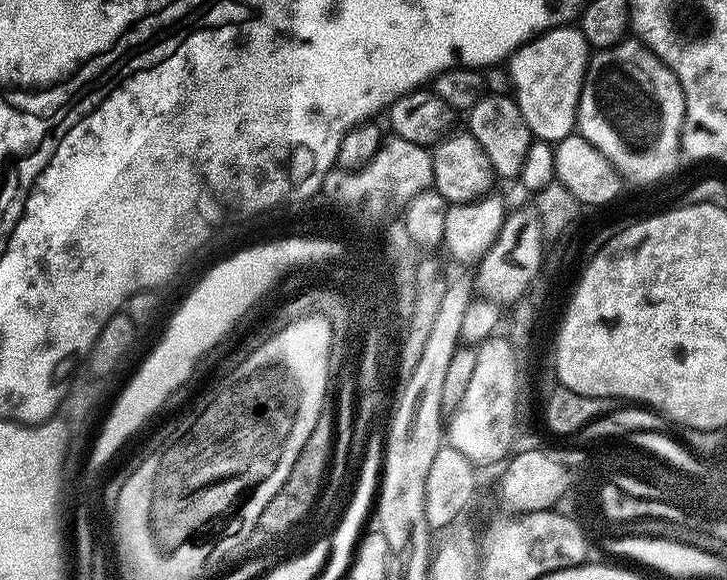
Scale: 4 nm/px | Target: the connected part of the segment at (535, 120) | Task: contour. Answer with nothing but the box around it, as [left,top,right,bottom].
[512,26,589,142]

